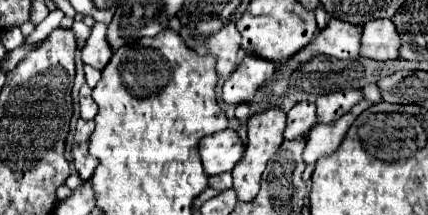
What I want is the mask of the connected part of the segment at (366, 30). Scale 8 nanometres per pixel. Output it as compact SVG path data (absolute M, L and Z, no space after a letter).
M373 19L363 25L361 31L361 51L359 55L373 61L393 61L397 59L399 35L395 35L395 25L391 19Z

